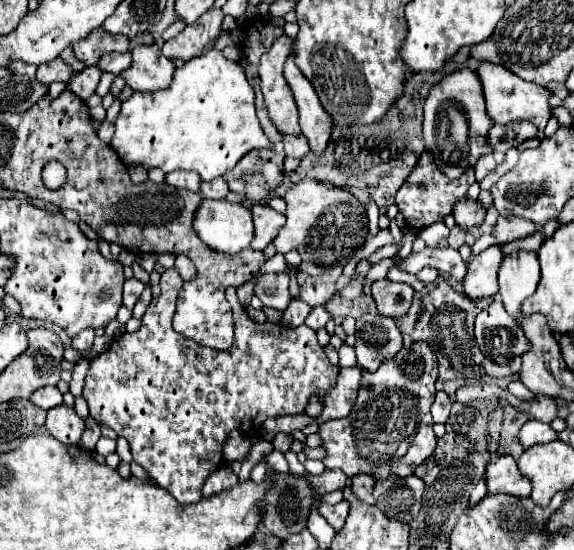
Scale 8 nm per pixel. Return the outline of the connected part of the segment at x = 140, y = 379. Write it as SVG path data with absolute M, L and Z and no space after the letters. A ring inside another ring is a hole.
M168 269L162 273L162 279L160 279L160 287L162 287L162 293L158 297L152 299L150 307L146 309L144 317L142 317L142 327L136 331L136 333L122 333L120 337L116 337L110 347L98 355L92 363L90 363L90 369L88 369L88 375L86 375L86 385L84 385L84 397L90 405L90 415L98 421L98 423L104 423L108 427L112 427L120 437L128 439L130 443L130 449L132 449L132 457L138 465L144 467L144 471L160 485L164 487L180 505L192 505L192 503L198 503L202 499L202 485L206 481L206 477L218 469L222 463L224 463L224 457L222 457L222 447L228 439L228 435L234 431L234 429L240 429L242 433L248 433L250 425L254 427L262 427L262 423L270 417L280 417L280 415L296 415L296 413L304 413L304 407L308 403L308 397L312 393L326 393L330 387L334 387L334 381L338 377L338 367L334 367L324 349L318 345L316 341L316 331L306 327L306 325L300 325L300 327L284 327L284 325L276 325L276 323L256 323L248 317L246 309L240 305L238 297L236 297L236 289L230 287L226 289L226 299L228 303L232 305L232 311L234 311L234 323L236 323L236 337L234 337L234 345L230 347L230 351L214 351L214 349L206 349L202 345L196 345L194 341L182 337L180 333L176 333L172 329L172 317L176 313L176 299L178 299L178 291L180 287L184 285L184 279L180 277L180 273L176 269Z

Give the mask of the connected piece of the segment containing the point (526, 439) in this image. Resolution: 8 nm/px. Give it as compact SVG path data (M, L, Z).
M526 421L520 429L520 443L524 447L532 447L538 443L550 443L556 437L558 437L556 431L552 431L552 427L542 421Z

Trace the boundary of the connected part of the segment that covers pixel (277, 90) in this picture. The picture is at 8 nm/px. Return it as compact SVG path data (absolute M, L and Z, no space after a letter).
M282 35L268 53L262 55L260 61L260 81L262 81L262 95L266 103L266 111L270 121L276 125L280 133L296 135L300 137L298 127L298 109L294 95L290 93L290 87L282 75L284 61L292 51L292 39Z

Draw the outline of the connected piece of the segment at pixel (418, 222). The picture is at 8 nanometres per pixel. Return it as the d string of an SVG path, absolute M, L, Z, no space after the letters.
M424 151L418 159L418 163L414 165L412 173L408 175L408 179L404 181L404 185L400 187L400 191L396 193L396 205L400 209L400 213L404 215L404 221L408 227L412 229L422 229L428 227L436 221L442 221L446 215L450 215L450 209L454 207L454 201L458 197L462 197L462 193L468 191L468 187L476 181L474 177L474 167L466 169L458 179L448 179L442 169L436 165L436 159L430 151Z

